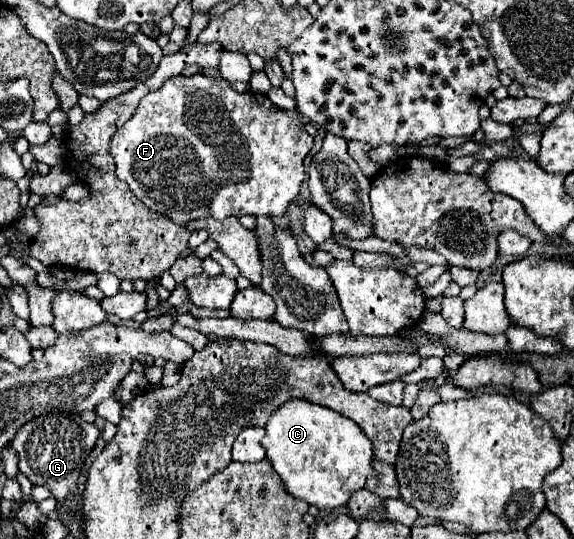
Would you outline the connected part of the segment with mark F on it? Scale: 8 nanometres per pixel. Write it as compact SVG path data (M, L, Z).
M197 74L197 76L191 76L191 78L185 78L185 76L173 76L171 80L167 80L159 90L143 96L139 108L135 110L135 114L131 116L131 120L127 120L127 124L123 124L111 138L109 142L109 150L111 150L111 156L115 158L115 174L119 180L123 180L131 192L147 206L151 208L153 212L159 212L159 214L165 214L169 216L175 224L181 224L185 226L189 220L197 220L197 218L215 218L215 220L223 220L227 216L245 216L245 214L251 214L251 216L261 216L261 214L267 214L267 216L281 216L287 206L297 198L299 194L299 188L301 188L301 182L305 178L305 170L303 170L303 160L305 156L311 152L313 148L313 138L301 128L301 124L305 124L305 118L299 116L297 110L281 110L277 108L275 104L269 102L269 98L265 94L257 94L257 92L245 92L245 94L239 94L235 90L231 90L229 82L223 80L223 78L211 78L211 76L205 76L205 74Z

